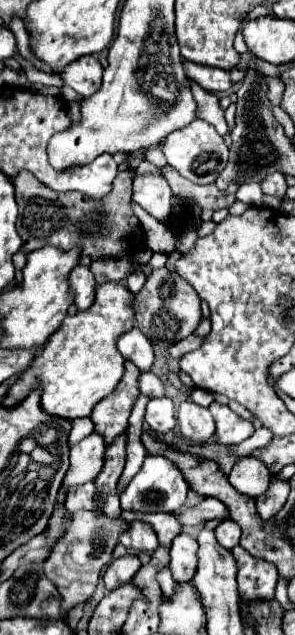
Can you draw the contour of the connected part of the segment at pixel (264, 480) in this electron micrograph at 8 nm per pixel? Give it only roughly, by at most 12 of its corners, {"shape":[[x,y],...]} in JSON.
{"shape":[[261,460],[235,462],[229,482],[257,498],[267,492],[271,474]]}

